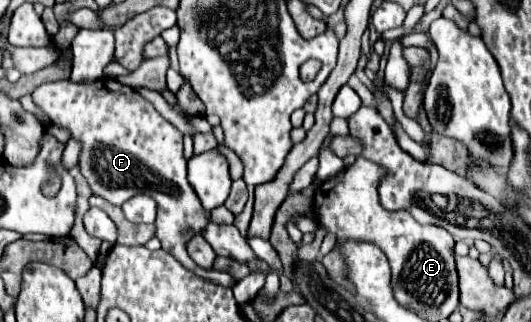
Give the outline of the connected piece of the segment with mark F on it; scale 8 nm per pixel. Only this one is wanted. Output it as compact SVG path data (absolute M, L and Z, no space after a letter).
M103 77L91 83L73 83L71 79L65 79L65 81L53 81L53 83L39 85L33 91L33 101L49 117L51 125L71 131L71 139L81 143L79 169L81 169L81 175L87 179L93 195L99 195L113 205L123 205L133 195L147 193L149 197L157 201L155 237L161 241L161 247L167 253L171 253L183 267L195 271L199 277L225 285L225 287L233 285L233 279L229 273L217 271L217 269L201 269L199 265L195 265L195 261L185 251L185 241L193 237L195 233L199 233L201 225L205 223L205 211L201 209L201 201L193 197L193 189L189 189L187 159L183 155L183 133L175 129L169 121L165 121L147 99L143 99L129 85L123 85L117 79Z

